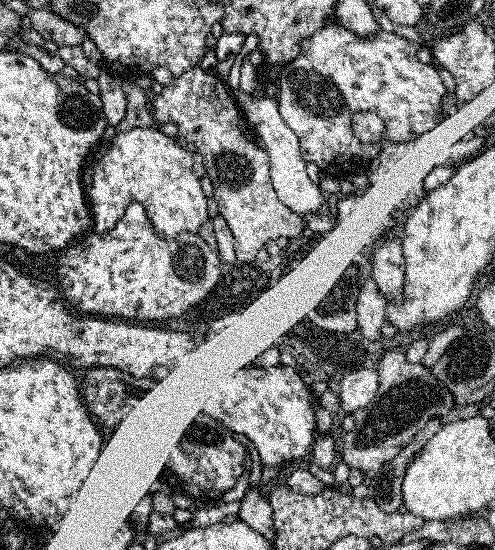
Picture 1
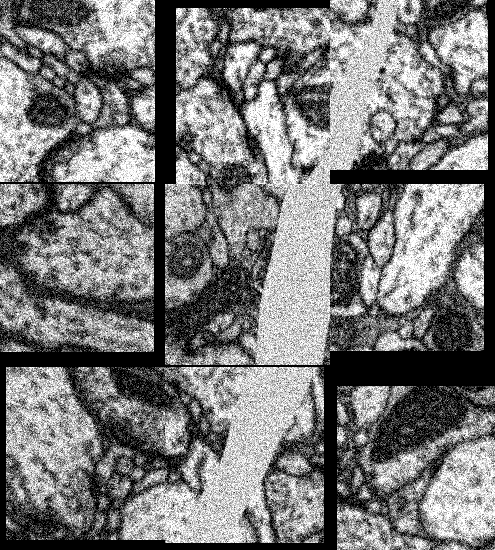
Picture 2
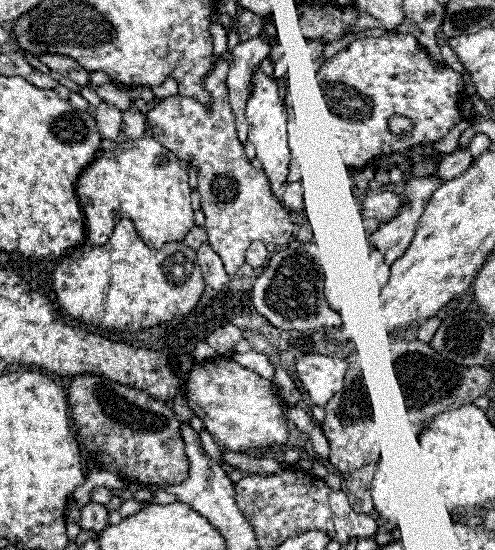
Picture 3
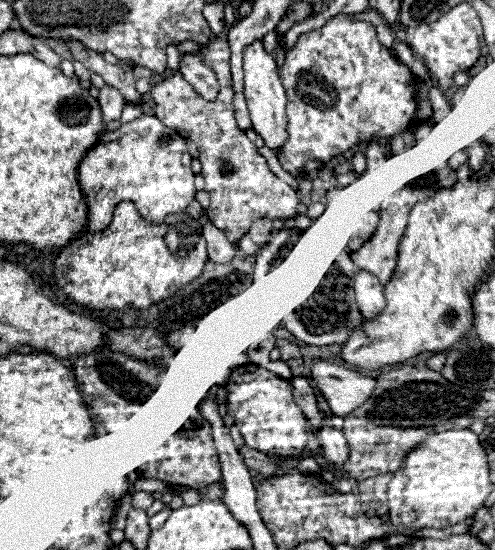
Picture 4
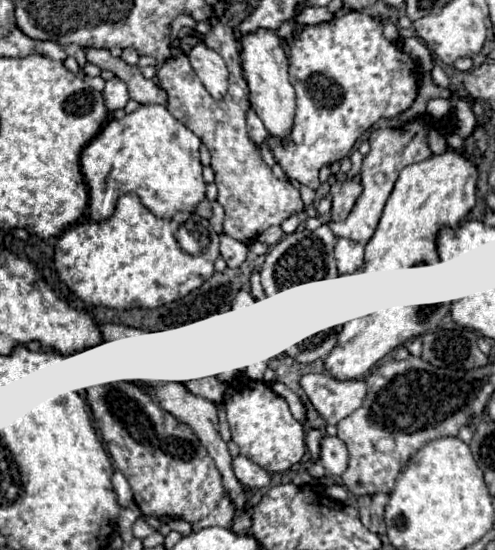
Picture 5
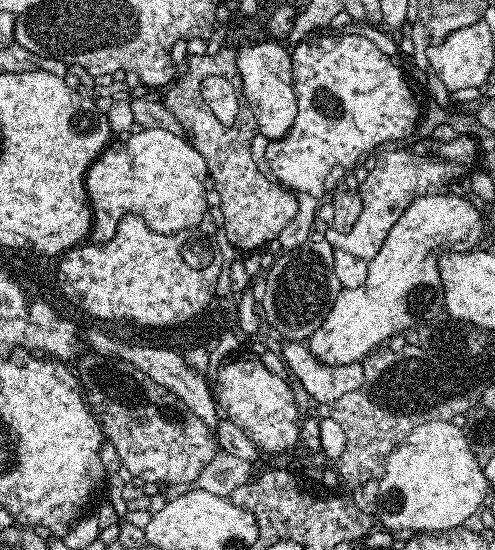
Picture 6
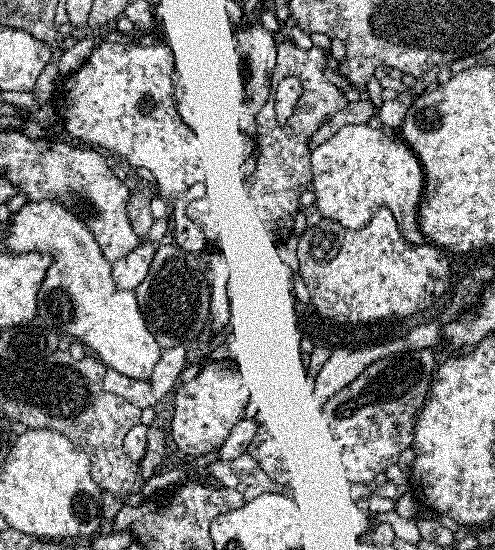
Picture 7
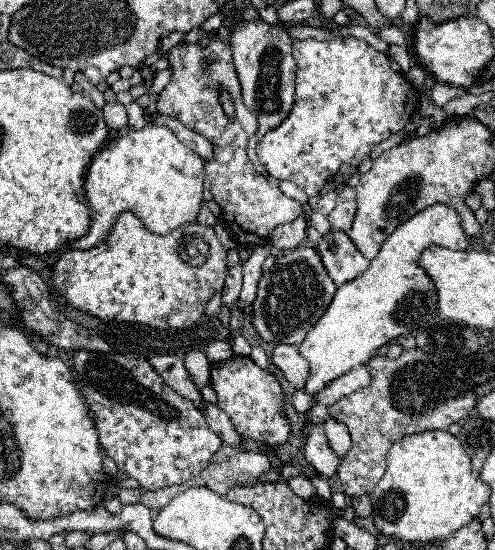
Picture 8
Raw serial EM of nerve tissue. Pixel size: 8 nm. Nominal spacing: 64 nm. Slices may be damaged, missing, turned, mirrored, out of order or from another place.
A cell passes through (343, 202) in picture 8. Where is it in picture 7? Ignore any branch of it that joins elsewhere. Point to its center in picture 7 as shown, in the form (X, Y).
(138, 206)

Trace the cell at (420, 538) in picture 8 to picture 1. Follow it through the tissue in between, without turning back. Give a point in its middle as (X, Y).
(456, 475)

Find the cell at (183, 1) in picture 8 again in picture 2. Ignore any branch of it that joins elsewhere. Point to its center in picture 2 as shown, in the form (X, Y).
(126, 10)

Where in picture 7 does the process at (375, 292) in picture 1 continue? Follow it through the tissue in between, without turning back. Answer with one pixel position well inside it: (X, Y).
(130, 272)

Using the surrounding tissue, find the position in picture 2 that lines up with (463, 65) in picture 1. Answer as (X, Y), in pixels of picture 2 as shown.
(465, 57)

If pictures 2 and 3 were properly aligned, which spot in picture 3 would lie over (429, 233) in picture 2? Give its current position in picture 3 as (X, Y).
(461, 237)

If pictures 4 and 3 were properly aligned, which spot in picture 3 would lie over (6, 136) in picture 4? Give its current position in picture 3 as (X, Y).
(0, 150)

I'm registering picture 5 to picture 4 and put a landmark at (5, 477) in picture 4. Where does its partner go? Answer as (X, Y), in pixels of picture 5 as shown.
(33, 533)

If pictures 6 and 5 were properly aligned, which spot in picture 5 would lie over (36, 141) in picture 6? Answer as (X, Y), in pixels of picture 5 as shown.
(31, 122)

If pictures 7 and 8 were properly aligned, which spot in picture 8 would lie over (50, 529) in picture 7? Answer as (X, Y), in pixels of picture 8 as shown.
(427, 526)

